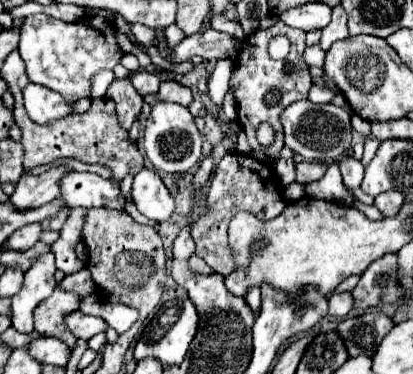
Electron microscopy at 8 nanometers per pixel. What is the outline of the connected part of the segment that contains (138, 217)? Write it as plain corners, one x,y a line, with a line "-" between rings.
130,196
127,197
127,207
126,211
131,215
131,217
140,224
149,225
151,227
155,227
157,224
155,221
147,219
144,215
139,213
137,210
135,204
133,203
133,200

